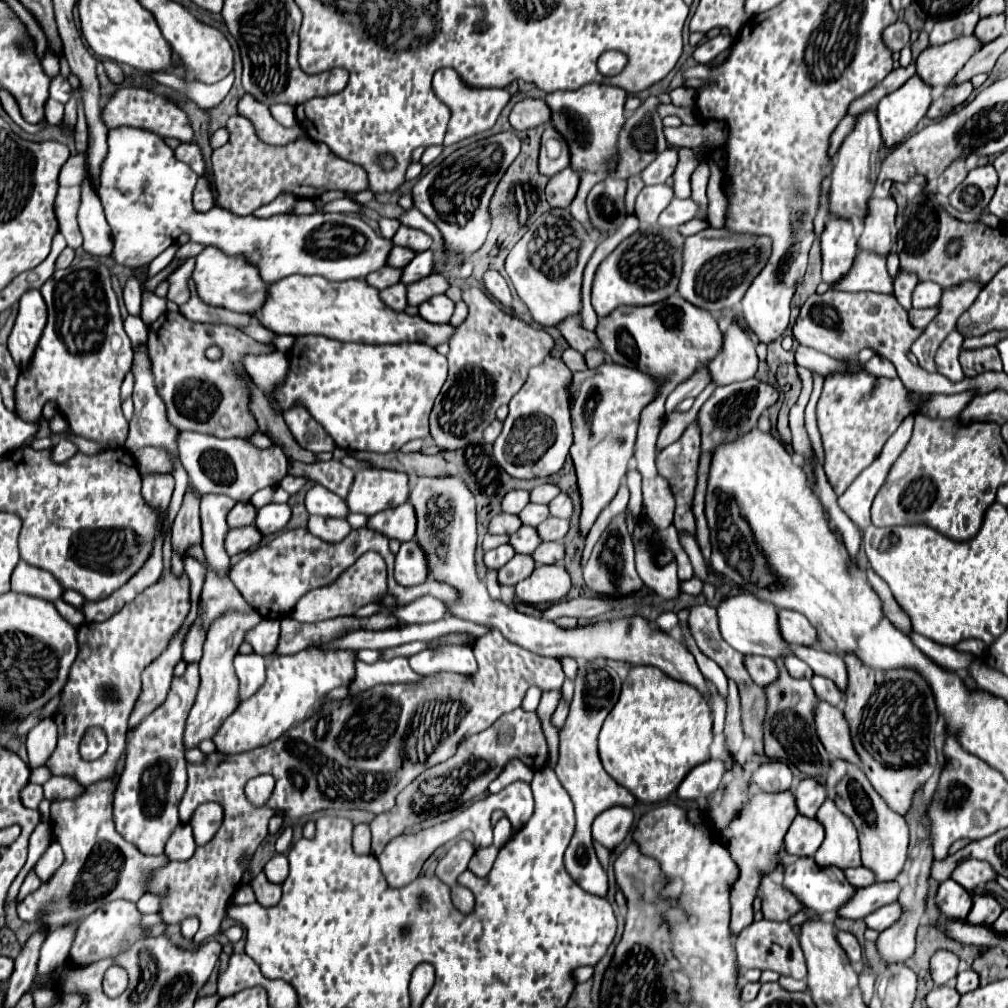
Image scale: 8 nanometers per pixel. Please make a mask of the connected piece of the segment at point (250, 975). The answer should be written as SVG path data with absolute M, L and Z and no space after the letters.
M233 953L229 957L227 969L219 975L219 995L221 997L233 995L247 987L263 985L263 983L265 983L265 979L259 971L259 965L245 953L241 953L241 955Z

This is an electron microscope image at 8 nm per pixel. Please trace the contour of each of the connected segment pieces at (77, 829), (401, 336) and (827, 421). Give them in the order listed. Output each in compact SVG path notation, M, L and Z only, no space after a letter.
M125 753L117 763L117 777L103 779L89 785L75 799L63 799L63 801L51 803L51 831L55 841L63 847L65 863L51 877L49 883L29 893L17 905L19 919L37 923L39 921L37 913L41 909L47 909L47 917L43 921L51 929L55 929L55 927L63 927L63 923L81 921L87 915L91 915L95 909L99 909L103 903L109 903L115 899L137 903L139 897L145 893L143 875L167 863L165 855L157 855L157 857L143 855L135 845L127 843L115 831L111 809L113 809L113 793L123 767L125 767Z
M285 277L267 289L267 299L261 307L259 313L253 313L259 323L267 329L271 329L275 335L323 335L329 339L339 339L339 341L359 341L359 343L401 343L401 341L421 341L431 347L437 347L441 343L447 343L449 337L453 335L451 325L433 325L423 321L419 315L411 317L407 313L395 313L389 307L383 305L379 299L379 291L375 287L369 287L363 279L353 279L353 281L329 281L323 277Z
M845 359L845 363L849 371L825 377L817 403L817 425L825 447L825 475L837 495L843 495L857 475L873 463L899 423L919 409L919 401L911 399L899 379L875 377L863 369L859 359Z

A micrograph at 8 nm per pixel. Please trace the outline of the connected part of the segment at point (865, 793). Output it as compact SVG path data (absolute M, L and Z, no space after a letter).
M831 761L831 771L827 775L827 787L829 797L837 803L837 807L851 817L859 831L859 843L861 843L861 859L863 867L871 869L875 875L875 881L897 881L897 877L903 871L903 865L907 861L907 849L909 849L909 827L901 815L897 815L871 787L865 773L847 763L847 761Z

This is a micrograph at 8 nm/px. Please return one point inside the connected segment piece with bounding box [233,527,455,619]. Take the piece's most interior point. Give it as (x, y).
(281, 572)

